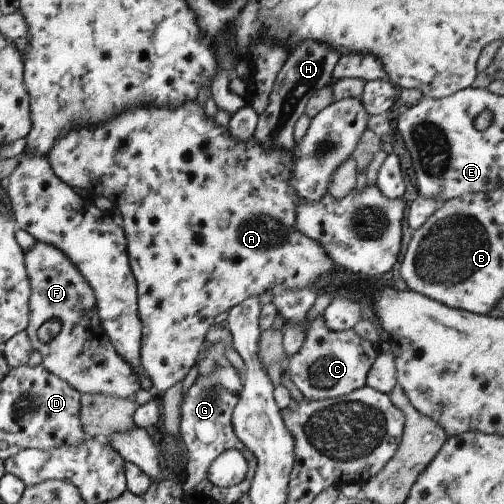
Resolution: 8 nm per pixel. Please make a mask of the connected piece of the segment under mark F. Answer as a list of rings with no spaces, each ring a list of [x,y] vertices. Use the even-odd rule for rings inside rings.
[[[40,240],[24,252],[24,258],[30,282],[30,316],[25,332],[33,350],[40,352],[44,368],[81,394],[98,393],[134,400],[136,392],[142,388],[140,378],[129,368],[128,362],[118,356],[106,336],[100,324],[94,290],[80,270],[58,248]],[[47,320],[58,320],[61,330],[50,342],[42,343],[36,332]]]

